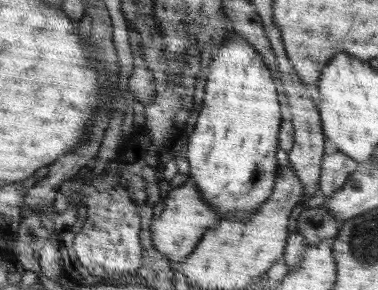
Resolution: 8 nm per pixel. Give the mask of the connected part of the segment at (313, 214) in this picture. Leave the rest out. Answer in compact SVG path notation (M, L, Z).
M324 206L302 211L296 220L297 231L308 245L318 244L321 240L333 240L342 220L337 220Z

